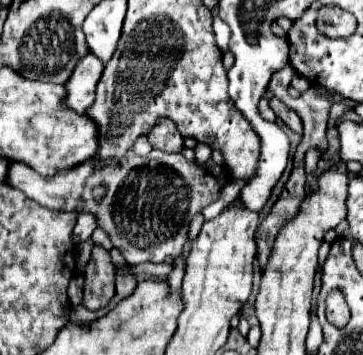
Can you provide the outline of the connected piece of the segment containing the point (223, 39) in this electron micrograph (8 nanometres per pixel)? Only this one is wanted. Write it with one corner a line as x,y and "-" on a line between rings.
217,16
215,22
213,22
213,28
215,28
215,38
217,38
217,46
227,52
227,44
229,44
229,36
231,36
231,30
229,26

